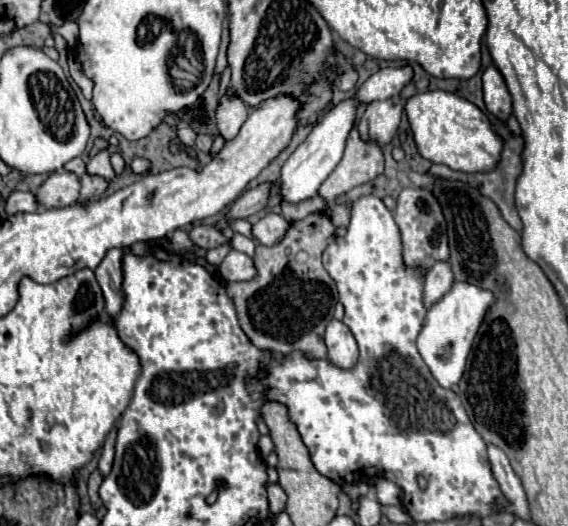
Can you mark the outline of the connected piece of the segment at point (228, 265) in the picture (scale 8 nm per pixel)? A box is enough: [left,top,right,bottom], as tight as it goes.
[221,250,255,282]

